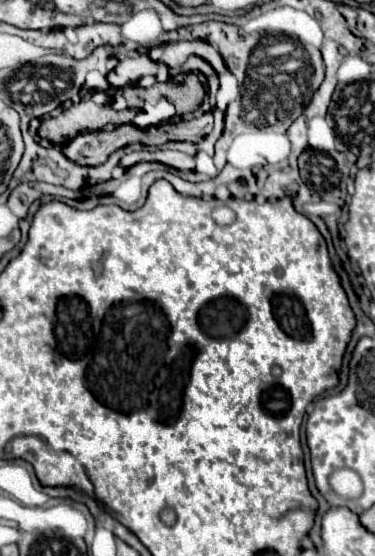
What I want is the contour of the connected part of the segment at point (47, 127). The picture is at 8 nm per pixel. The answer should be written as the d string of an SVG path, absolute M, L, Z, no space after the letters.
M84 99L64 113L52 115L48 119L44 117L38 129L38 135L54 145L66 145L78 133L100 131L100 129L106 129L108 125L120 127L124 123L132 123L132 119L134 119L134 113L130 113L128 109L114 111L110 107L96 105L94 101Z

